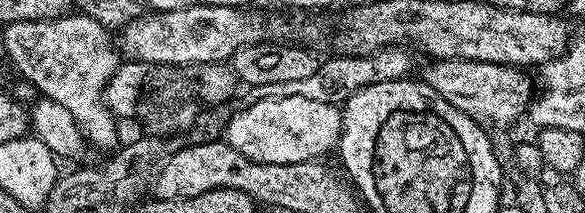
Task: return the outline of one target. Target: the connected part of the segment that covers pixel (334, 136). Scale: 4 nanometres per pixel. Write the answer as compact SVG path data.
M298 95L281 97L264 97L245 109L240 109L228 121L227 142L244 157L258 163L302 163L303 161L315 161L323 158L323 153L328 153L337 148L340 143L340 127L342 113L337 106L326 103L314 103L314 99L301 99Z

